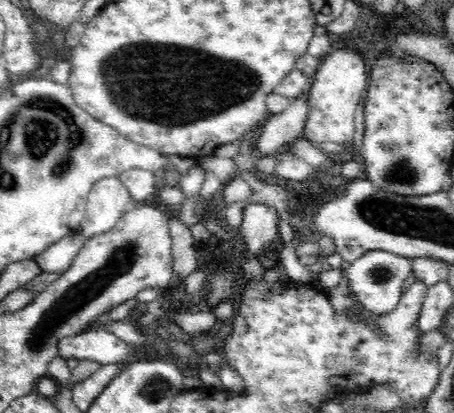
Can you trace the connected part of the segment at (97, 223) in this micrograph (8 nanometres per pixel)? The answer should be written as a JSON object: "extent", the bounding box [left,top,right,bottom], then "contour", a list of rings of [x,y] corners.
{"extent":[79,176,131,239],"contour":[[[116,176],[97,180],[87,198],[84,220],[79,232],[86,239],[106,232],[124,213],[124,206],[131,202],[129,190]]]}

